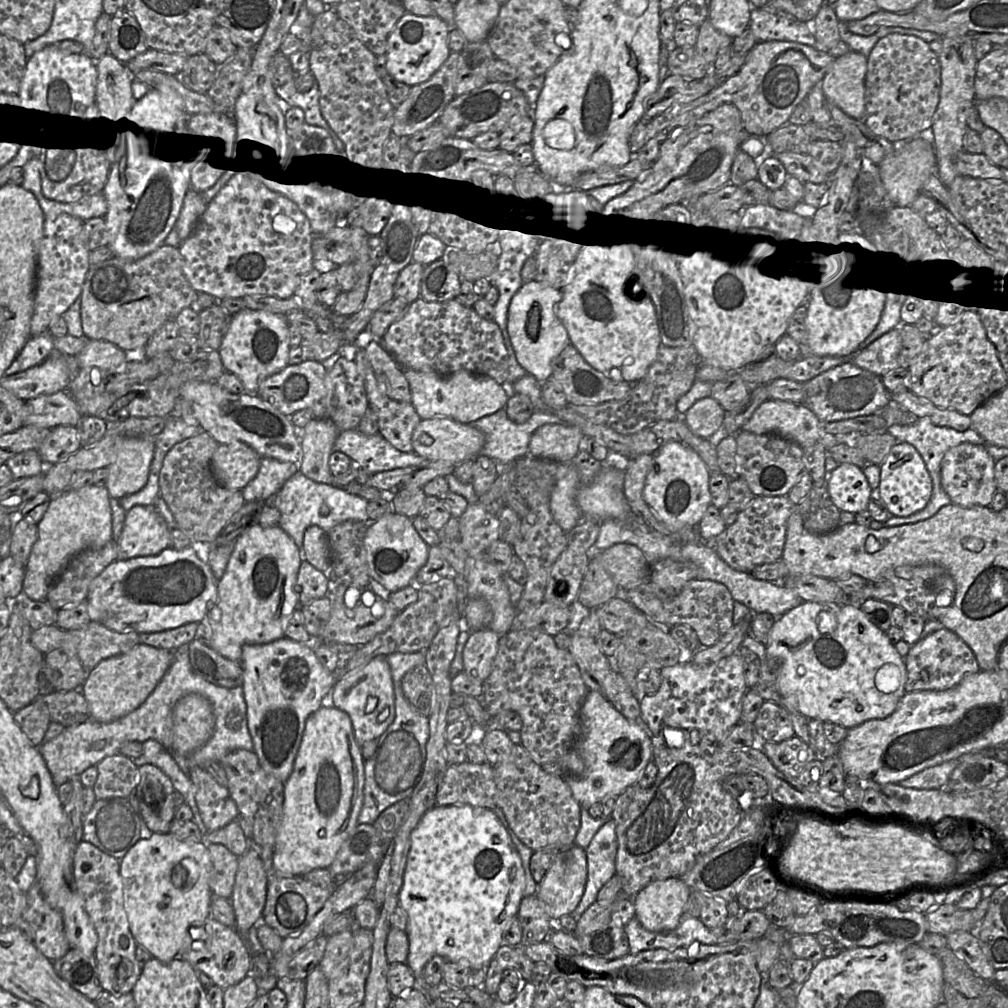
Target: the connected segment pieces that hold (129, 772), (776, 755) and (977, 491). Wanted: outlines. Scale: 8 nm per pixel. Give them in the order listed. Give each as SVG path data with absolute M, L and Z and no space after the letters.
M117 754L105 757L95 767L97 780L92 789L96 800L128 798L135 790L138 767L133 759Z
M796 735L780 743L759 742L759 745L773 765L792 778L797 778L816 758L815 751Z
M964 442L950 448L941 461L941 486L951 502L959 506L983 506L991 504L997 491L995 461L980 445Z

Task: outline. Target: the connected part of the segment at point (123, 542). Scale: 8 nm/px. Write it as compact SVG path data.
M136 505L126 512L117 546L119 560L154 556L171 547L170 529L154 507Z

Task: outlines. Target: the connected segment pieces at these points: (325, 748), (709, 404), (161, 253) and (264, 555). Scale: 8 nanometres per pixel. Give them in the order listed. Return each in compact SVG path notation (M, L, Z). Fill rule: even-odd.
M320 707L307 718L293 771L284 782L283 813L273 854L273 866L281 876L303 876L313 869L331 865L341 845L358 824L364 799L364 761L346 712L336 707Z
M712 396L698 400L686 413L680 415L693 433L710 438L723 424L726 411Z
M164 244L137 260L113 256L90 265L80 294L83 336L89 340L110 342L127 354L140 354L154 332L165 322L175 320L184 308L195 307L198 292L185 278L182 265L179 247Z
M257 522L249 525L235 540L225 573L218 580L217 601L206 614L212 629L210 647L229 660L240 662L244 645L267 644L285 637L287 623L300 605L294 591L300 564L298 547L279 525L268 528Z

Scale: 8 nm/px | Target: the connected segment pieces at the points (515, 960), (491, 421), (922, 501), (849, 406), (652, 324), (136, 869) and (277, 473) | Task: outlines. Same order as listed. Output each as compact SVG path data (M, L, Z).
M501 945L486 969L486 978L484 980L486 993L495 997L499 985L503 980L503 971L508 968L515 969L524 981L531 981L534 964L526 956L522 945Z
M505 409L469 423L485 435L485 444L479 455L504 465L518 457L531 455L529 444L532 435L545 424L570 425L553 412L535 412L525 423L516 424L509 419Z
M898 441L880 465L878 497L893 516L908 517L923 510L932 496L932 479L923 458L914 446Z
M853 361L835 366L804 385L806 398L803 405L824 423L871 415L891 401L891 392L885 388L882 376L856 366Z
M589 240L583 243L575 256L575 261L572 265L572 275L569 277L569 282L563 288L562 299L557 305L557 316L568 332L570 343L576 347L585 361L607 377L609 377L611 370L616 368L620 370L623 379L627 382L639 381L645 377L650 366L656 360L659 348L662 345L655 305L650 297L640 296L637 292L637 285L634 286L634 278L636 278L635 256L630 255L617 243L608 240Z
M155 832L148 838L140 838L120 859L123 904L130 932L136 943L155 959L168 963L178 957L188 928L193 922L203 922L210 916L211 870L212 862L205 841L179 840L169 833Z
M261 458L257 475L241 490L245 502L268 500L297 471L297 464L274 458Z

